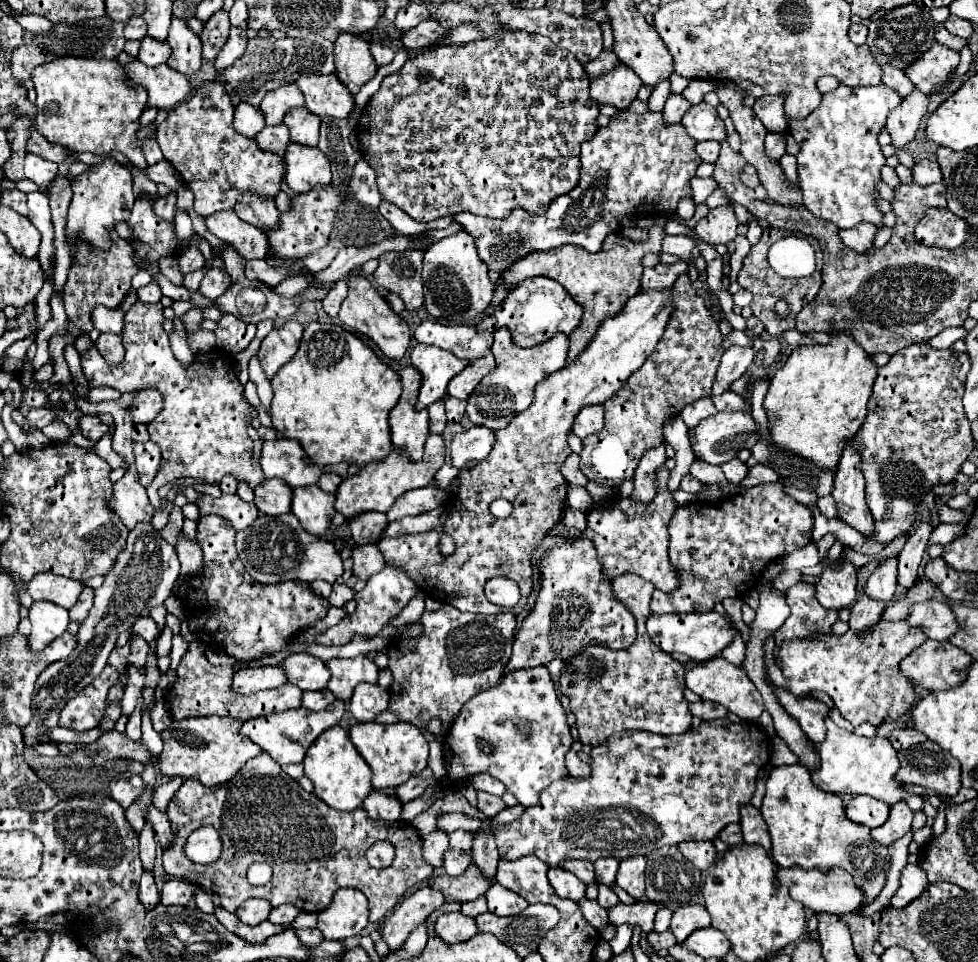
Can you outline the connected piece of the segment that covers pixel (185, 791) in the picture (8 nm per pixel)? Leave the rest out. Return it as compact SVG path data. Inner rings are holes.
M265 752L249 760L233 780L221 786L209 788L209 786L201 786L201 782L183 780L181 788L169 802L167 818L175 834L175 844L163 852L165 872L177 878L185 878L201 886L207 892L219 894L221 906L229 912L235 912L247 898L267 898L273 906L289 902L289 904L295 904L303 912L321 912L329 906L333 894L339 888L355 888L355 890L361 890L369 900L369 910L371 910L369 922L379 924L401 902L407 890L411 890L417 882L423 882L433 876L433 866L427 864L425 858L421 856L421 836L417 834L415 828L411 828L411 824L401 822L401 820L375 822L373 818L365 814L363 808L357 808L351 812L333 810L331 806L325 806L325 802L321 802L321 798L317 798L315 794L305 792L297 780L289 776L285 778L285 772L281 770L281 766L273 762L273 758L269 758L269 754ZM203 826L213 826L219 832L221 842L223 842L223 852L219 860L207 866L191 862L183 852L189 834ZM377 840L387 840L395 846L393 866L385 870L377 870L369 866L367 856L365 856L369 846L375 844ZM253 862L267 862L273 868L273 878L263 888L253 888L245 878L245 872Z

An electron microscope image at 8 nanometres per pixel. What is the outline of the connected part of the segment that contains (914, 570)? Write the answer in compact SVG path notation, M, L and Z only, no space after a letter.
M923 522L919 524L913 534L909 536L905 548L899 552L897 560L899 560L899 574L897 574L897 584L903 588L903 592L909 592L913 586L919 584L921 576L919 576L919 566L927 548L927 540L931 536L933 526Z

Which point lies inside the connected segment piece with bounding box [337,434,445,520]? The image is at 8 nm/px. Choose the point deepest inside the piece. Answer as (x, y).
(377, 485)

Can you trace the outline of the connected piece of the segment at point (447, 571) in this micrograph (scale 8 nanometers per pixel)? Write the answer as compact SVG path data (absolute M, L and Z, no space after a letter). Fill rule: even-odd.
M671 288L641 290L625 302L621 312L613 318L605 318L597 334L589 340L589 346L577 356L577 362L541 380L541 384L535 386L533 404L517 414L505 428L495 430L495 444L489 456L457 476L459 486L445 502L447 522L441 530L385 538L377 544L387 564L403 568L425 596L473 614L495 616L505 612L505 608L485 598L483 586L489 578L507 576L521 588L521 600L509 612L515 616L521 614L533 590L533 556L537 546L543 542L545 532L561 522L567 506L569 484L561 474L561 466L571 454L567 438L573 428L573 418L577 418L577 410L609 400L621 384L643 366L645 358L661 340L671 312ZM495 498L507 498L513 504L509 518L499 520L489 512L489 504ZM441 534L449 534L455 542L451 556L443 556L439 550Z

